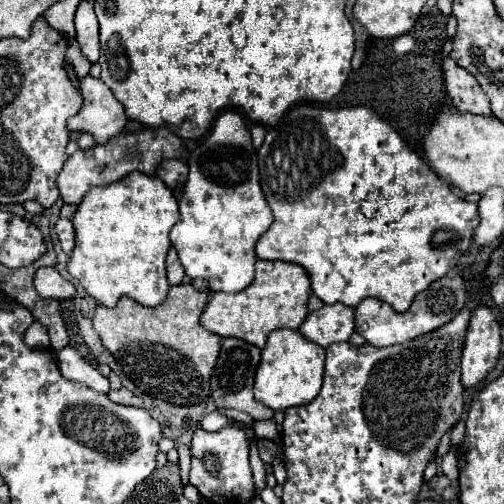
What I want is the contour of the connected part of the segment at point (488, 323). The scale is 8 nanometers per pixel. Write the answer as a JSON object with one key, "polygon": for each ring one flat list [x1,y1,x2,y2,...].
{"polygon":[[480,305,474,309,464,351,462,351,462,385,478,385,496,367,500,357,500,325,492,309]]}

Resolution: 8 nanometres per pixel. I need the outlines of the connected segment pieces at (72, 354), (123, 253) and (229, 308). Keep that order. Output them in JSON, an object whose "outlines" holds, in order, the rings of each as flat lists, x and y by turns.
{"outlines":[[[66,347,58,351,58,367,66,379,82,381,86,385,92,385,92,389,98,389,100,393,108,393,108,377,104,377,98,369,94,369,90,363,86,363,76,349]],[[130,173,130,177,124,177,114,185,94,187,72,219,76,247,70,255,68,271,98,305,116,307,120,297,128,295,140,305,156,307,164,303,170,289,166,279,168,235,178,221,178,201,158,177]],[[256,261,256,277,246,291,236,295,212,293,210,301,202,313,202,325,218,333,220,337,244,339,256,347,264,347,268,335,276,329,288,327,298,329,308,315,306,303,310,297,310,277,308,273,294,263,276,263,276,261]]]}

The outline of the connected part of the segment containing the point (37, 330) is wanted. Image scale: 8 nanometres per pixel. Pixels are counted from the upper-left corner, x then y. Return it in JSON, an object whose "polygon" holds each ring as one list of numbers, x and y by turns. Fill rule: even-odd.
{"polygon":[[34,321,28,331,26,331,26,343,30,347,40,347,40,349,48,349,50,347,50,339,48,339,48,329,40,323,40,321]]}

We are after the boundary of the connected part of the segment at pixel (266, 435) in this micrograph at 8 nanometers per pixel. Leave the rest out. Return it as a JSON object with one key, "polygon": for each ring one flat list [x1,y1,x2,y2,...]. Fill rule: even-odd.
{"polygon":[[258,421,254,425,254,433,260,437,260,439,270,439,270,441,280,441,280,433,276,429,276,421]]}

